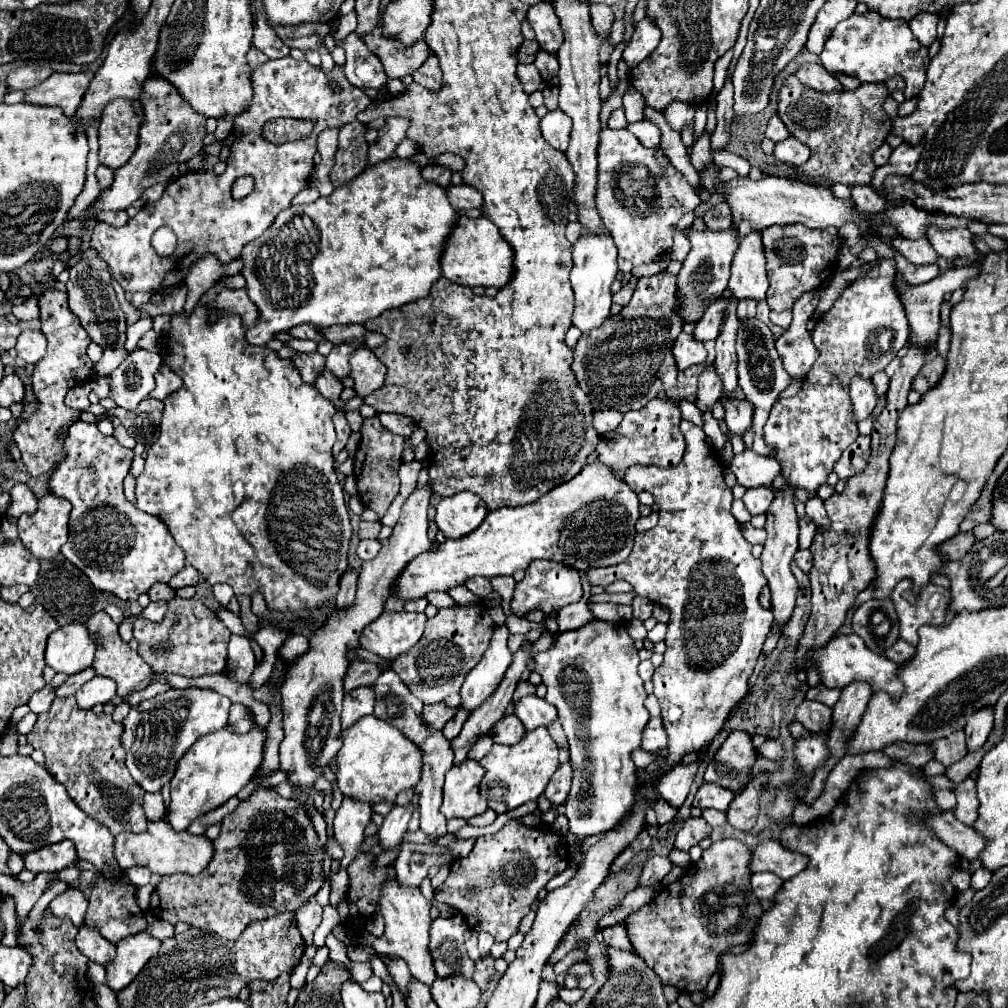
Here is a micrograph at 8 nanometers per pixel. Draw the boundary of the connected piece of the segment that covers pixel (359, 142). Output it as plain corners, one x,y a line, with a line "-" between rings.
354,120
350,124
344,124
340,128
340,138
338,138
338,152
336,152
336,164
330,172
330,180
334,188
340,188
354,176
358,176
366,166
366,152
368,152
368,142
364,138
366,134
366,124

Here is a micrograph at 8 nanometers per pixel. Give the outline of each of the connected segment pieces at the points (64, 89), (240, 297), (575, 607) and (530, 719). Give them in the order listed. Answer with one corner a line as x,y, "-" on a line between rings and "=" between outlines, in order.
54,72
48,80
36,88
24,92
24,102
38,106
58,106
66,116
74,116
78,104
92,80
92,74
58,74
=
222,290
216,300
214,306
222,312
234,312
240,314
244,326
250,328
250,324
254,324
254,320
258,318
258,310
254,308
254,304
250,304
250,298
246,296
246,290
=
585,574
581,575
581,583
583,588
583,597
579,602
574,602
562,610
558,610
556,614
556,622
558,622
558,628
564,632
564,630
578,630
582,624
586,624
592,616
592,612
588,610
588,599
591,596
591,585
=
524,696
516,702
516,716
522,720
528,732
534,728
548,728
552,722
558,720
558,712
552,704
538,696

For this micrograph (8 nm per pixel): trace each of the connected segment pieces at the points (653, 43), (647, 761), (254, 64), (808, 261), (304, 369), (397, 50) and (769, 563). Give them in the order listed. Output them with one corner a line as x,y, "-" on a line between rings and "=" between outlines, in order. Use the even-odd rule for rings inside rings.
646,16
644,20
640,20
636,24
636,30
630,38
630,44
626,46
622,58
624,62
634,68
634,64
640,64
646,56
650,56
650,52
654,52
654,48
660,44
662,32
660,28
654,26
654,20
650,20
650,16
=
636,748
632,752
632,762
636,764
636,768
648,768
654,760
656,760
656,756
650,754
650,752
646,752
646,750
642,750
642,748
=
252,48
250,52
248,52
248,64
250,64
250,68
252,70
258,70
262,64
266,64
268,62
268,56
266,54
262,54
262,52
258,52
256,48
=
802,224
770,226
762,230
762,242
764,242
766,270
768,270
768,280
770,280
766,302
776,312
790,310
794,300
802,292
808,292
810,288
818,288
820,284
824,284
834,270
838,248
842,246
836,228
808,230
808,228
802,228
=
314,352
314,354
296,354
292,358
294,366
302,372
302,380
308,380
308,384
314,384
316,376
324,368
324,356
=
378,24
372,32
364,34
362,40
382,60
382,66
388,78
404,78
412,74
428,56
426,42
404,46
400,40
386,36
382,30
382,24
=
778,492
774,502
770,504
768,512
766,512
768,520
766,520
766,532
768,538
764,542
764,552
760,556
762,560
762,572
768,580
770,592
772,592
772,614
774,614
774,622
772,628
774,630
784,630
794,606
796,606
796,596
798,596
798,582
790,570
790,562
798,550
798,516
794,510
794,502
792,502
792,492

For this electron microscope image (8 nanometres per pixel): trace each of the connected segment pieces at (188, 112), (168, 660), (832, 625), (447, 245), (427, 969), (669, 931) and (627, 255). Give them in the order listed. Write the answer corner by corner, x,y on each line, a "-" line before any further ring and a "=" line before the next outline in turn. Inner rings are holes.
150,76
146,80
146,96
142,98
142,106
146,108
146,120
142,124
140,132
140,144
134,156
116,170
114,184
100,194
100,200
94,204
94,208
100,210
126,210
132,202
136,202
142,194
142,190
150,188
152,184
170,184
174,182
180,172
178,166
188,162
192,156
196,156
204,148
204,136
206,136
206,116
196,112
164,78
=
174,596
170,600
170,608
162,622
150,622
146,618
136,618
132,632
134,632
134,638
138,640
138,654
142,656
142,660
146,660
146,664
154,672
168,672
168,674
196,678
196,676
204,676
204,674
220,674
226,668
226,646
230,640
230,630
222,624
222,620
216,616
216,612
206,608
196,598
186,600
186,598
=
914,348
908,350
908,354
902,358
900,368
890,378
890,390
886,396
886,406
878,420
874,422
872,430
872,456
866,472
846,480
846,488
840,494
830,496
824,506
830,518
830,526
818,528
814,542
810,546
810,552
814,556
814,566
810,570
810,588
812,588
812,614
806,624
806,630
800,638
800,646
796,652
796,668
802,668
802,652
806,648
812,648
814,644
826,644
830,636
834,636
840,626
846,620
848,610
854,606
856,596
870,586
870,582
876,578
876,564
870,554
870,534
872,524
878,516
884,488
890,472
888,458
896,446
896,428
898,428
898,416
908,406
906,398
912,386
914,376
922,368
922,358
=
460,214
452,232
444,242
444,250
440,256
440,270
444,278
456,284
464,284
470,288
474,286
502,288
508,284
512,274
512,250
498,232
496,224
492,224
484,216
468,218
=
388,876
382,882
380,900
378,900
378,912
386,920
384,934
377,938
370,933
363,932
358,938
359,942
374,948
378,954
396,954
396,956
404,958
406,964
410,966
412,976
418,982
422,982
426,986
432,986
436,976
434,976
434,966
430,964
430,952
426,952
428,928
430,928
430,922
432,922
432,918
430,918
430,904
426,902
426,898
420,894
418,888
402,886
396,876
=
720,840
704,850
702,858
692,864
680,880
666,886
666,890
662,890
650,904
628,916
628,934
636,954
642,956
650,968
654,968
664,986
670,984
682,994
704,990
710,976
716,972
720,954
726,952
730,946
746,944
750,940
750,934
762,916
762,908
756,896
750,892
750,856
752,852
746,844
738,840
=
600,130
596,208
624,260
646,264
668,252
672,246
672,228
684,212
694,210
698,204
698,192
674,170
660,148
644,148
628,130

